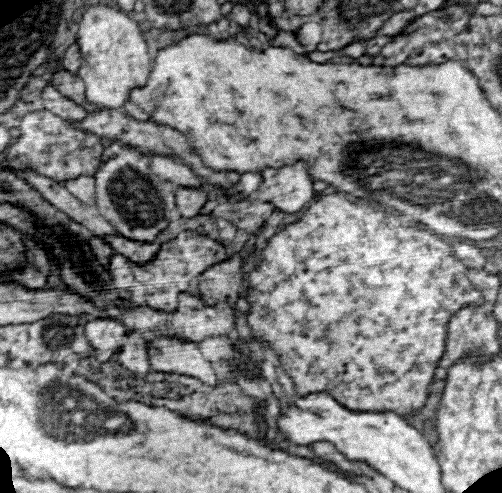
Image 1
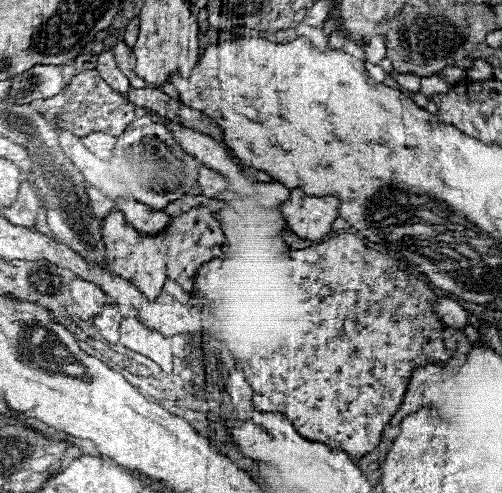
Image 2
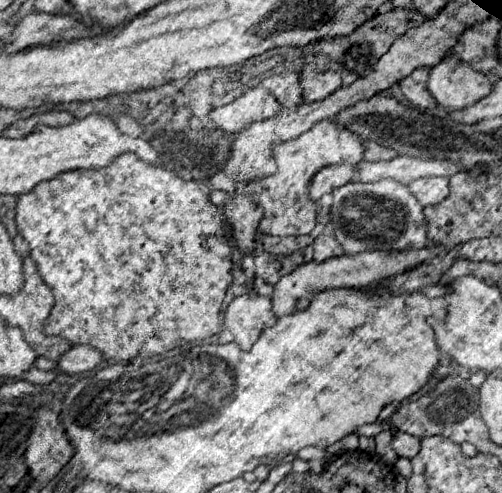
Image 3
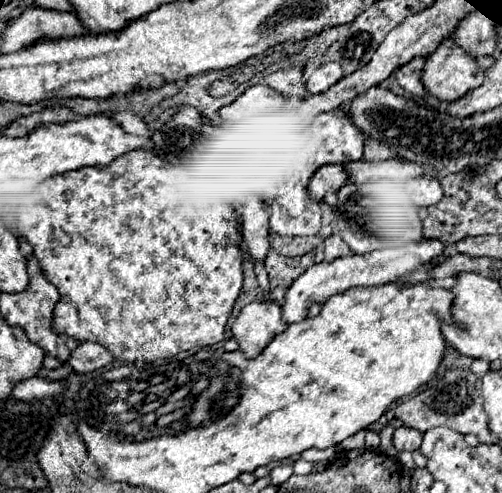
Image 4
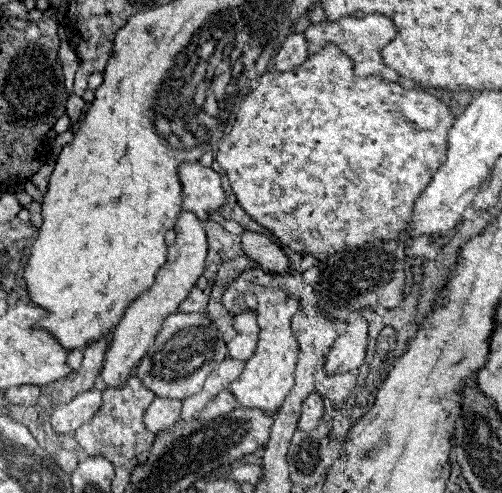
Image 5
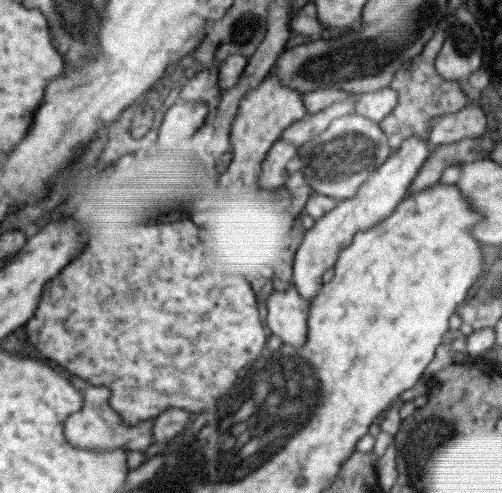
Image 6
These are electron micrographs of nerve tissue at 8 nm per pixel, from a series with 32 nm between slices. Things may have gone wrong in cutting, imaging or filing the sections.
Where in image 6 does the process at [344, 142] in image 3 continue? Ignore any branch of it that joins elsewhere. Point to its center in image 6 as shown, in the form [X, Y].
[270, 109]

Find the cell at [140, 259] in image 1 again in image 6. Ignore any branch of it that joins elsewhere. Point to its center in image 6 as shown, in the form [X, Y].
[273, 172]

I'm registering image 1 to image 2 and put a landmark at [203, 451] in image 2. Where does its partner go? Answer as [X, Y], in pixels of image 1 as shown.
[260, 451]

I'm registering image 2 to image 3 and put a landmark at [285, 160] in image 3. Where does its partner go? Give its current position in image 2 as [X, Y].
[155, 277]

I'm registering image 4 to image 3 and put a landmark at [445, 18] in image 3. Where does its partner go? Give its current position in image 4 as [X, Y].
[439, 5]

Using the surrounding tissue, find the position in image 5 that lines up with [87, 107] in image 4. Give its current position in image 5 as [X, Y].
[467, 229]

